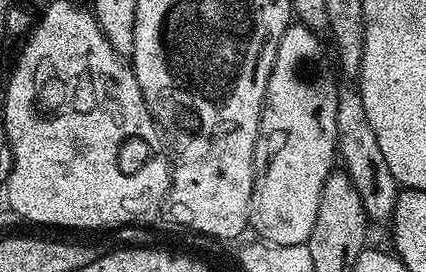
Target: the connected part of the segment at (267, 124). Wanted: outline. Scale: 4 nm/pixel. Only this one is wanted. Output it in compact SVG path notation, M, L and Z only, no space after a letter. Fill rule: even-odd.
M299 23L289 24L278 43L274 67L266 73L268 86L256 140L256 174L252 184L248 220L251 232L256 232L255 236L269 245L307 242L310 231L314 231L314 219L318 219L318 199L322 199L322 187L334 172L335 165L332 164L337 164L338 161L338 73L334 68L329 46L324 46L320 37L321 34L317 30L308 29Z

